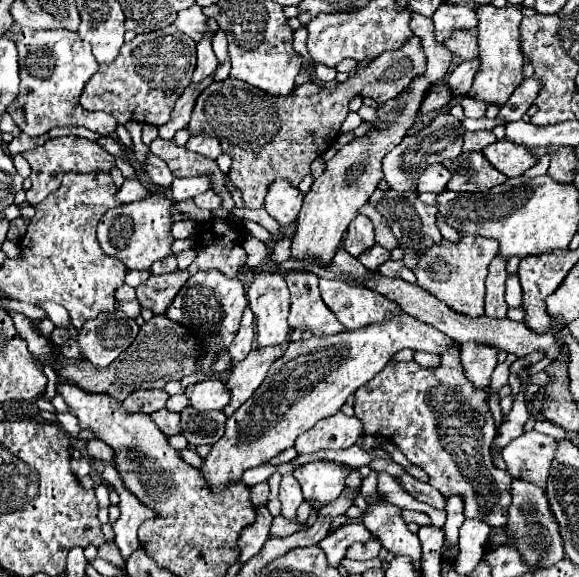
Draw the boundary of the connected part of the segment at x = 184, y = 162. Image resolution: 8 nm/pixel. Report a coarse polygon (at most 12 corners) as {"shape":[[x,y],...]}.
{"shape":[[157,137],[149,149],[167,161],[176,178],[209,175],[223,197],[228,219],[235,201],[215,161]]}

